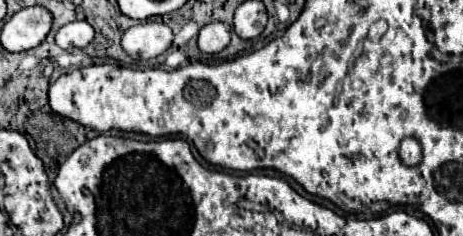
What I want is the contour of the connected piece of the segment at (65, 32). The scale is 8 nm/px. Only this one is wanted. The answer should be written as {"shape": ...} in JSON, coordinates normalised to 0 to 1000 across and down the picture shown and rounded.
{"shape":[[[158,89],[158,97],[145,97],[136,106],[123,148],[119,148],[119,174],[127,199],[136,208],[158,208],[158,199],[184,199],[197,182],[201,165],[201,114],[188,97],[188,89]]]}

